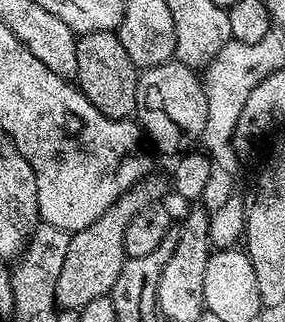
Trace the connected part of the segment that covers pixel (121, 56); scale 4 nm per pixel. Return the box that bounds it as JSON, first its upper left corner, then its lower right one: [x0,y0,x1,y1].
[76,31,140,119]

